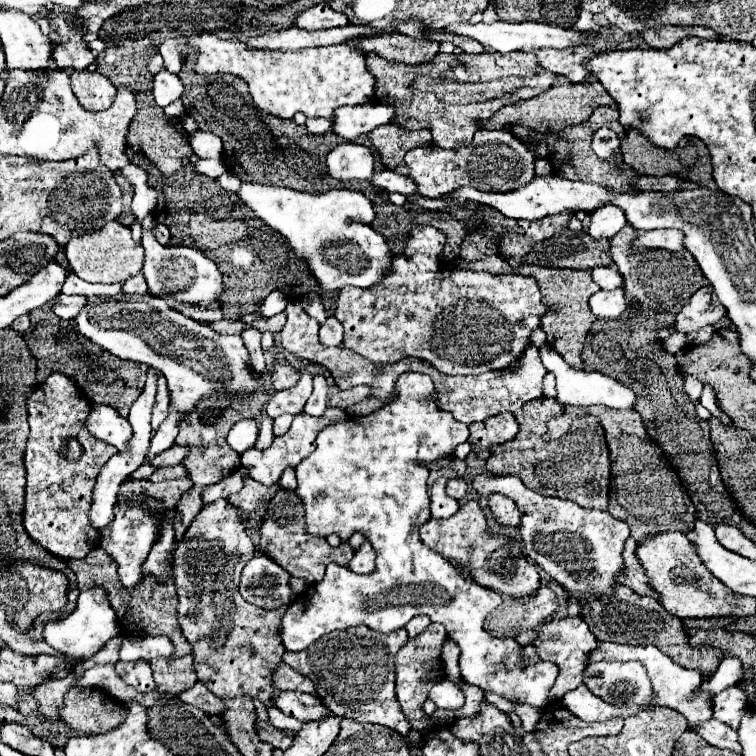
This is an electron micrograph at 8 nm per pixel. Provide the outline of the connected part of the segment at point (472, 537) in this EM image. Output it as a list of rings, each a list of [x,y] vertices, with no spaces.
[[[468,500],[454,516],[438,520],[430,518],[420,526],[422,542],[446,560],[456,560],[464,570],[472,572],[470,578],[484,588],[496,590],[512,598],[528,598],[540,586],[540,574],[534,562],[530,562],[516,538],[490,534],[484,508],[478,500]]]

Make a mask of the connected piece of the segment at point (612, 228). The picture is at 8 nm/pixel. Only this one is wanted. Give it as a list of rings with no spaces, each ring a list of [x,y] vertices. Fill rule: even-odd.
[[[606,204],[606,206],[598,208],[596,212],[592,212],[592,224],[588,228],[588,234],[596,240],[598,238],[612,238],[626,224],[628,222],[626,222],[624,212],[620,212],[620,208],[616,208],[614,204]]]

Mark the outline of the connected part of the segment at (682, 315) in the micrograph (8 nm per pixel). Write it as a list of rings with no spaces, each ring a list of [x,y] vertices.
[[[702,286],[676,314],[674,328],[688,334],[700,330],[702,326],[716,324],[722,318],[726,318],[726,308],[716,300],[716,294],[710,286]]]

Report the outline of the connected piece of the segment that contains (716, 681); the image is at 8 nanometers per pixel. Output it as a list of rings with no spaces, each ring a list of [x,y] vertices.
[[[724,658],[722,662],[720,662],[720,668],[716,670],[716,674],[712,676],[712,680],[708,680],[708,682],[704,682],[702,684],[702,688],[706,690],[706,692],[714,692],[714,694],[718,694],[718,692],[722,692],[726,686],[732,686],[732,684],[738,684],[740,680],[744,678],[744,666],[742,666],[742,662],[738,660],[738,658]]]

